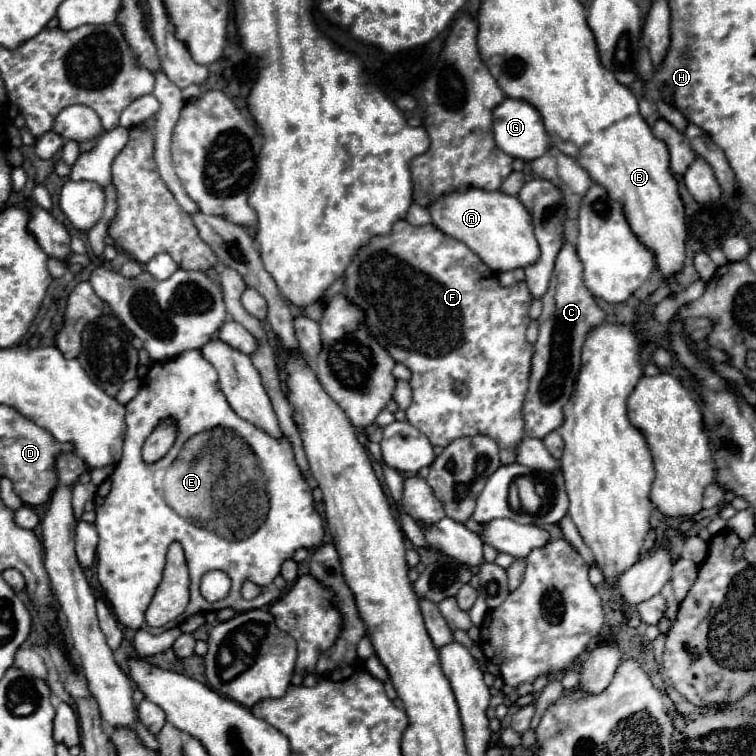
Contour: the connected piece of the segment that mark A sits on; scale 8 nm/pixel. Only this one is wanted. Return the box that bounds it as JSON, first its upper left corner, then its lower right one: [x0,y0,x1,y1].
[428,188,538,272]

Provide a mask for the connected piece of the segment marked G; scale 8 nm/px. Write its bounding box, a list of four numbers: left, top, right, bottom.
[494,98,548,162]

